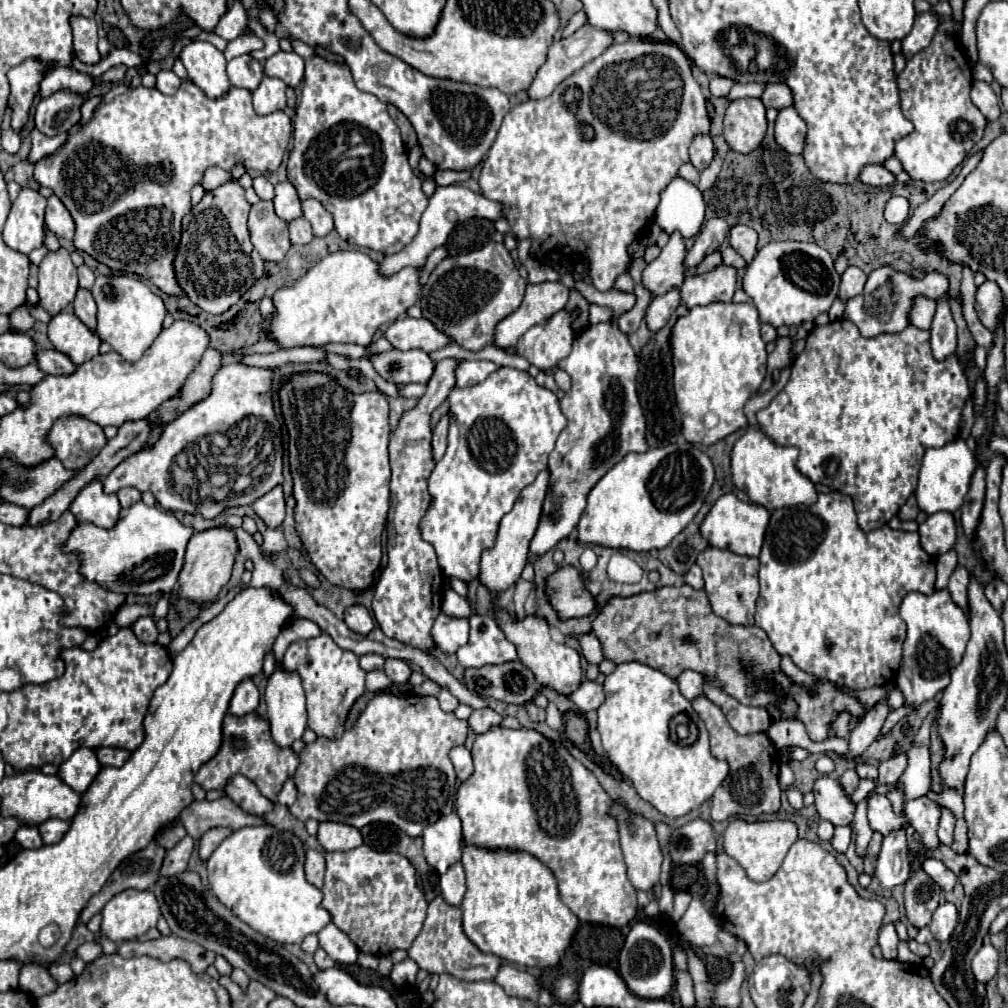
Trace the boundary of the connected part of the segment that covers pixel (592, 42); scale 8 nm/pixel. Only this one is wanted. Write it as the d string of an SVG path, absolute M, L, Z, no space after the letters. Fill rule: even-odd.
M584 24L584 26L582 26L580 30L576 30L572 36L554 42L554 44L548 48L548 58L546 58L546 62L540 66L540 70L536 72L532 84L530 84L528 90L526 90L528 98L530 98L530 100L542 100L542 98L550 96L552 90L554 90L564 78L568 78L572 72L580 70L584 64L588 64L590 60L594 60L596 56L600 56L610 44L612 44L612 34L606 32L606 30L596 30L596 28L590 26L590 24Z

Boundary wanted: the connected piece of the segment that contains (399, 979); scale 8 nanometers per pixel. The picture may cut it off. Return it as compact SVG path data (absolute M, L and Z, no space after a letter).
M406 958L404 962L400 962L400 964L394 964L394 968L392 968L392 982L394 984L398 984L398 986L402 986L402 984L410 984L410 986L414 986L416 984L416 974L418 974L418 964L416 962L412 962L410 958Z

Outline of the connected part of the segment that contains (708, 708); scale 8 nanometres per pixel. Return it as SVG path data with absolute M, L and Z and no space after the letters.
M704 694L694 698L692 706L700 714L700 718L704 720L704 724L710 732L712 754L730 764L728 778L716 788L716 792L712 796L712 820L720 822L732 814L760 816L764 812L768 812L768 814L778 812L780 792L782 792L778 786L780 754L778 754L778 748L770 742L770 738L766 734L748 734L748 736L736 734L728 726L724 712L712 700L708 700Z

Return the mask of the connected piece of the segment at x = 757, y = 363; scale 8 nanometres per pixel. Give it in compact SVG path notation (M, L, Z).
M712 302L708 306L694 306L686 316L680 316L670 332L670 350L674 366L674 394L682 414L682 434L692 444L714 444L716 440L732 434L738 428L746 428L746 416L742 412L748 398L758 390L766 376L766 344L760 338L758 310L750 304Z

